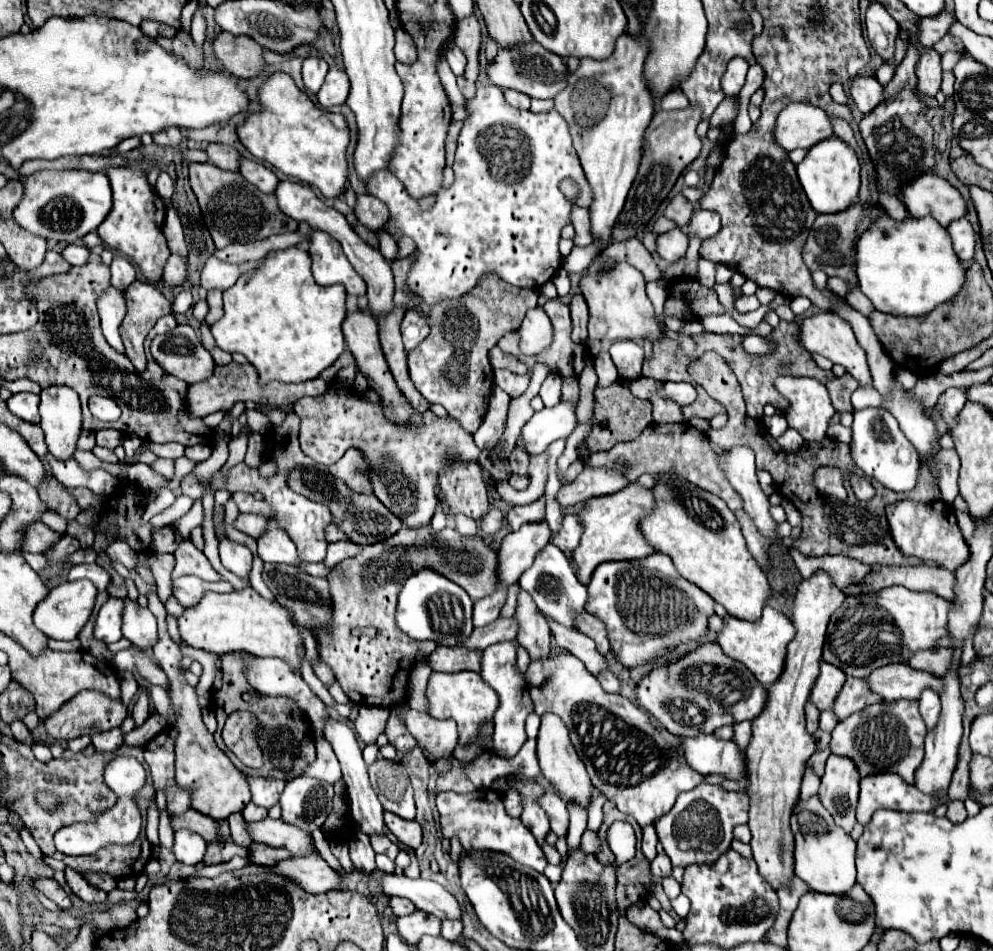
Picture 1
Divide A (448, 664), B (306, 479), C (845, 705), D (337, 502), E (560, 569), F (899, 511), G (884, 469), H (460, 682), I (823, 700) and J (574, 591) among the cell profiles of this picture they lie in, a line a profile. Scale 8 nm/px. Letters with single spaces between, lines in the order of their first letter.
A
B D
C
E J
F
G
H
I

